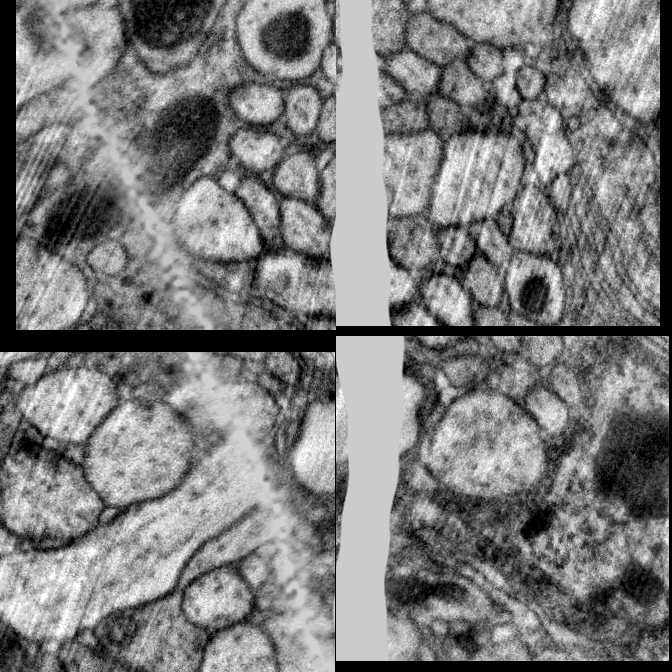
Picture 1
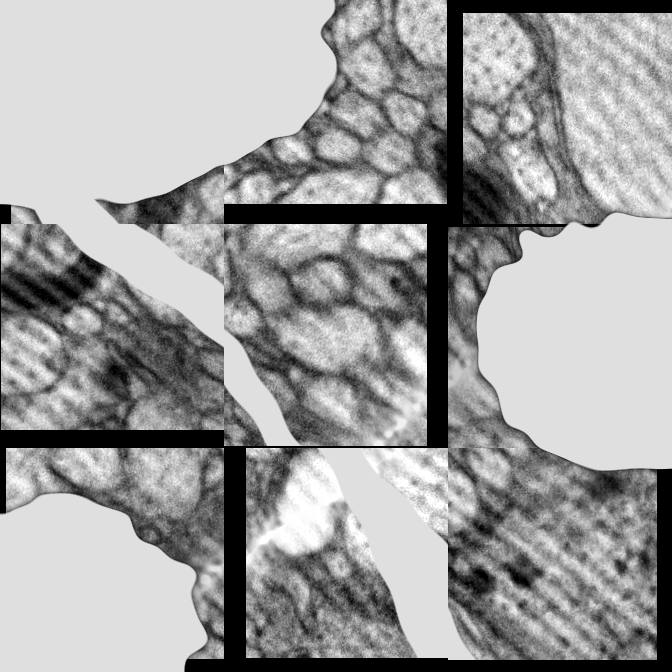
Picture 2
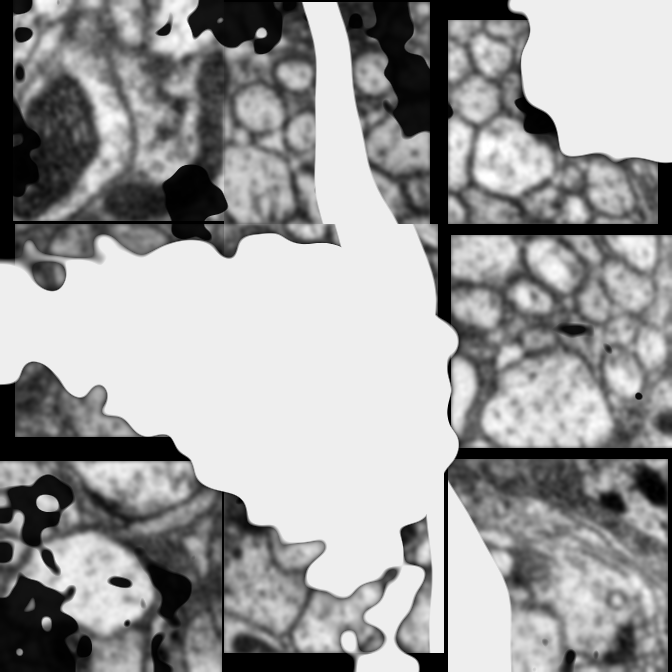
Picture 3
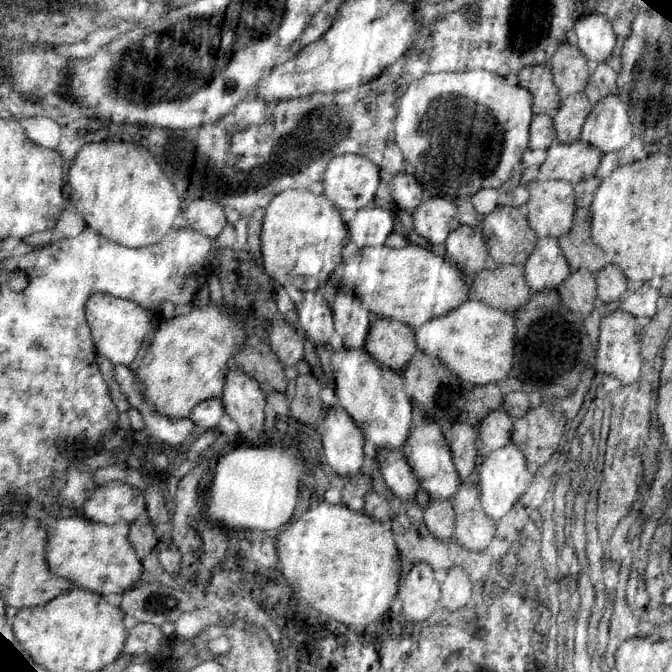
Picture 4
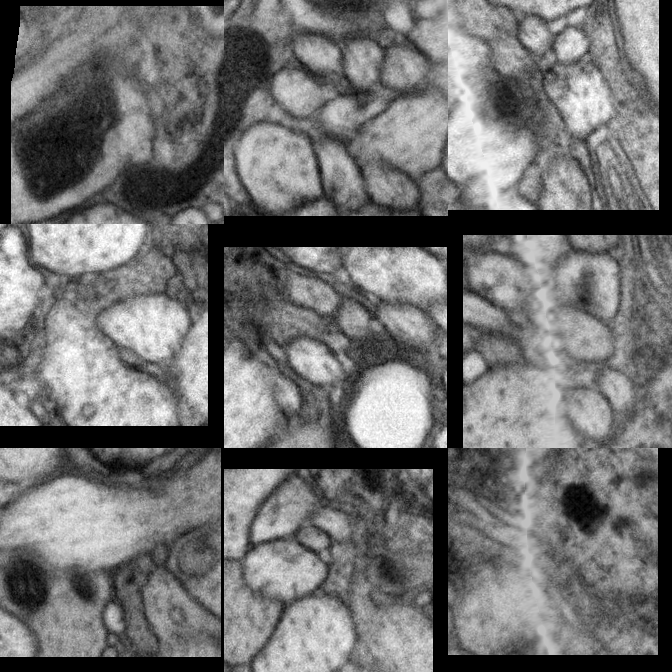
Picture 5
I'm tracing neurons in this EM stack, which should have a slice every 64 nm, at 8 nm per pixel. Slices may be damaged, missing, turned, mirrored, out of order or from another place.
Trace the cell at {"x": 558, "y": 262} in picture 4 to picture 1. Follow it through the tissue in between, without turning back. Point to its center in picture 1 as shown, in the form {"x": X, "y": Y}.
{"x": 413, "y": 75}

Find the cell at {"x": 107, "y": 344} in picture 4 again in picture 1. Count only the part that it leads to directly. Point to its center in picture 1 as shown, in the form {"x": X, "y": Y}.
{"x": 64, "y": 404}

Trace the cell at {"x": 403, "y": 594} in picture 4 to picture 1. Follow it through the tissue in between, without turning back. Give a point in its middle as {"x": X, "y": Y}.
{"x": 543, "y": 406}

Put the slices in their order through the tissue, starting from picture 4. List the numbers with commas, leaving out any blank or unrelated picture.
4, 2, 3, 5, 1

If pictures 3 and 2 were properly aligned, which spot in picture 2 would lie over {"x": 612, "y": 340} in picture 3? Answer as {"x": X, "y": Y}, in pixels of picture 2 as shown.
{"x": 469, "y": 442}

